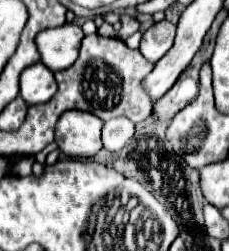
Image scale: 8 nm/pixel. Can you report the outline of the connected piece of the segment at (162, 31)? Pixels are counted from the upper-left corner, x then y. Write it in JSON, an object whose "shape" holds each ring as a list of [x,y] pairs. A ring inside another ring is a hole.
{"shape":[[[169,20],[157,22],[153,24],[149,30],[145,30],[143,38],[141,38],[141,46],[139,52],[149,60],[149,62],[157,62],[159,58],[163,58],[167,54],[167,50],[173,46],[173,38],[175,38],[175,24],[171,24]]]}

